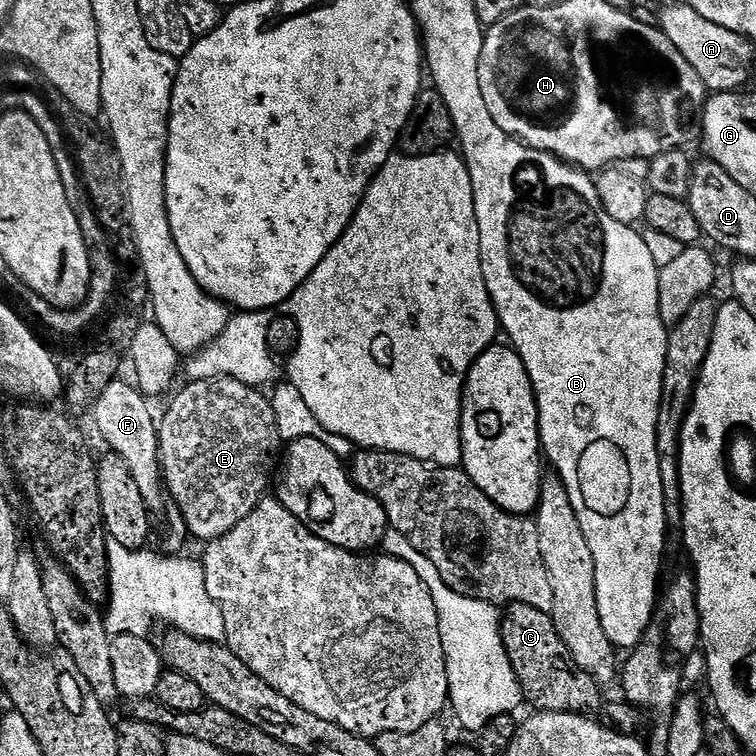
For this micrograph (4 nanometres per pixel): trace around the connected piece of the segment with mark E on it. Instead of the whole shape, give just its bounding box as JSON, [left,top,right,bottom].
[159,378,282,542]

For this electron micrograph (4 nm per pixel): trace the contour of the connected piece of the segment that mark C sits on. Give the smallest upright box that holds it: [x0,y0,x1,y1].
[500,604,601,714]

